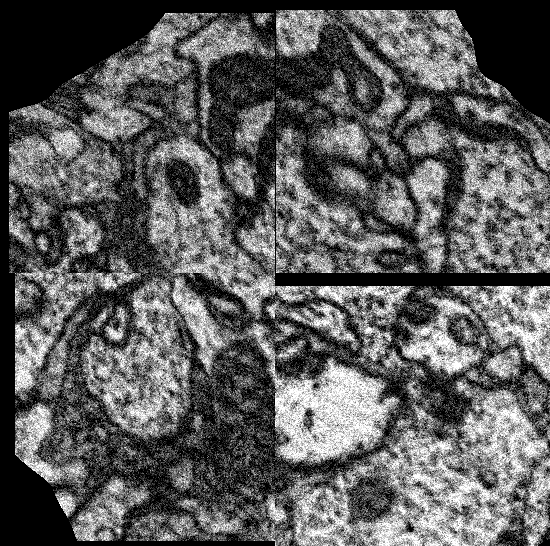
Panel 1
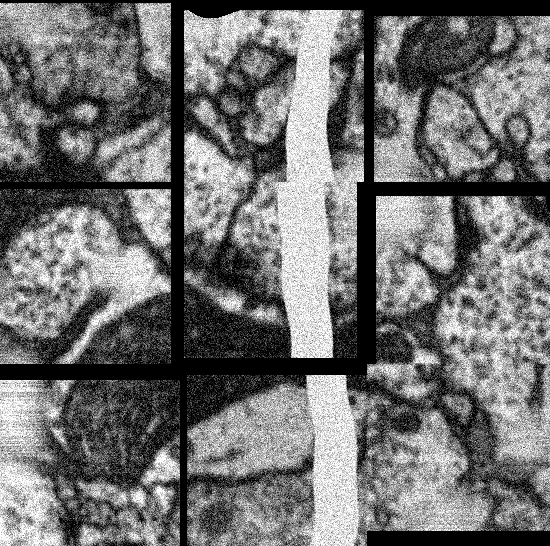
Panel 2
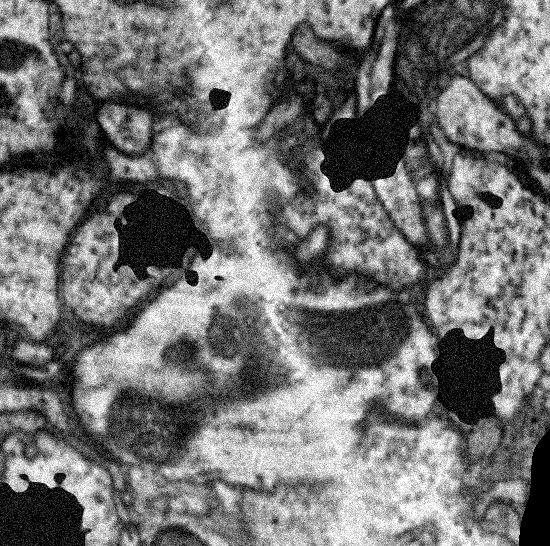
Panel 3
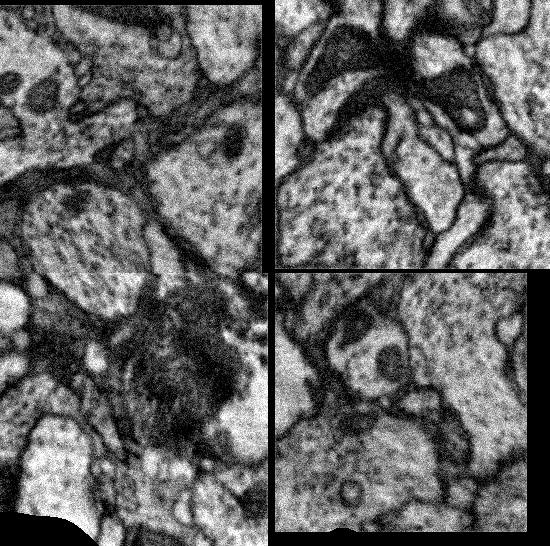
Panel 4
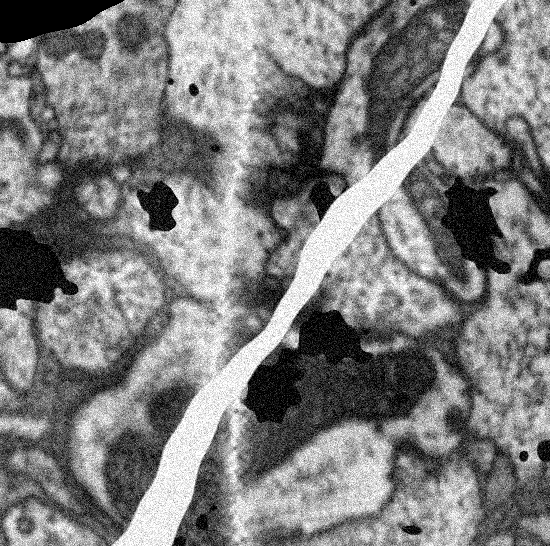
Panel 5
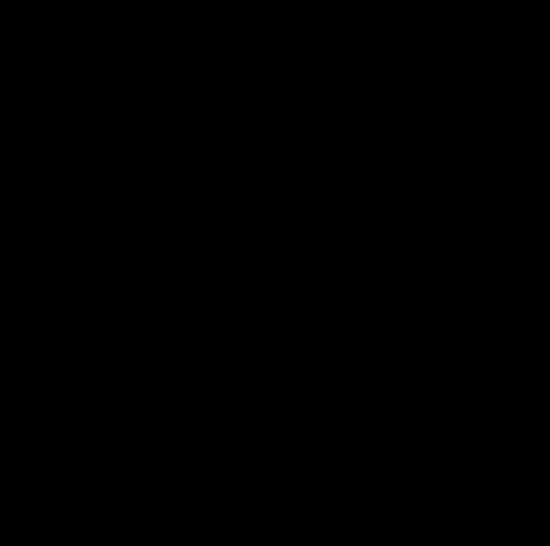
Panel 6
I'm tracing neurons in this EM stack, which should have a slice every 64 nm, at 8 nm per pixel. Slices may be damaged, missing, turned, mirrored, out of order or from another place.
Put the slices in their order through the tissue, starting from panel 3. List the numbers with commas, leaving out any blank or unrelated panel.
3, 5, 2, 4, 1

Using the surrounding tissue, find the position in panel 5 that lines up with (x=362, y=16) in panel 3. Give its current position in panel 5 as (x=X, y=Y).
(x=327, y=61)

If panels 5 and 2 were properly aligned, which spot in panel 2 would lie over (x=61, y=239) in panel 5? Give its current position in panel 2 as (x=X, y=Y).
(x=26, y=193)

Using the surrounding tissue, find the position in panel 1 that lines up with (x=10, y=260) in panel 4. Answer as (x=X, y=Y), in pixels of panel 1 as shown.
(x=81, y=421)

